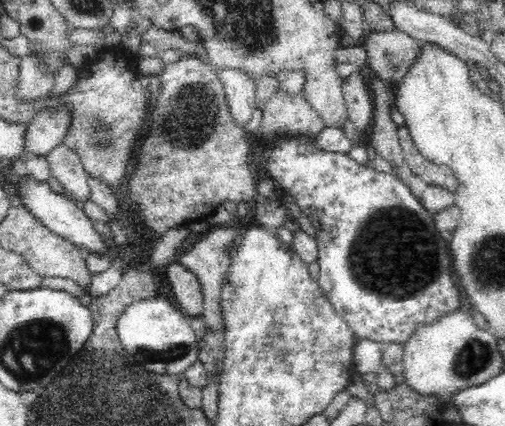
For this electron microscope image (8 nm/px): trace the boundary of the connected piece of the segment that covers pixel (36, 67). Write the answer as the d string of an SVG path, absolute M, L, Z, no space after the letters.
M25 56L19 64L17 76L17 98L19 100L37 100L51 94L55 88L55 76L45 72L45 60L39 56Z

